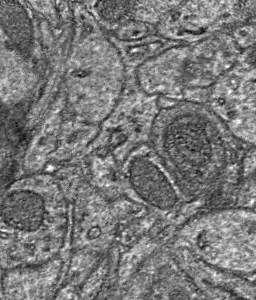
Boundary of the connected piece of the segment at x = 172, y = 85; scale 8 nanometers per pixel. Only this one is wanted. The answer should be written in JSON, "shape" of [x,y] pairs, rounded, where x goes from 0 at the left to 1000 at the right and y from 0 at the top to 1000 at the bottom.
{"shape":[[[742,150],[672,157],[559,207],[535,230],[551,297],[574,313],[707,317]]]}

